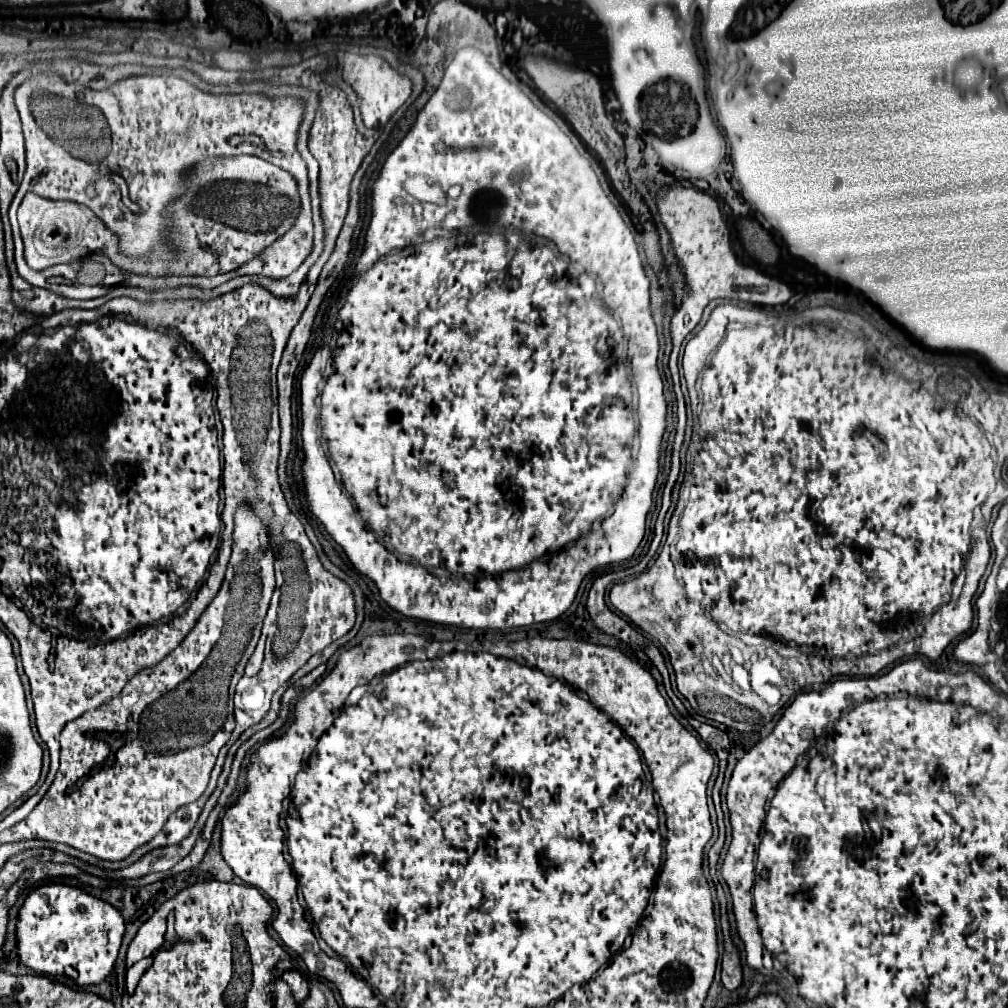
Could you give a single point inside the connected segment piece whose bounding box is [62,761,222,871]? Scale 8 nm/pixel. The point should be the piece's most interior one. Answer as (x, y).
(179, 827)

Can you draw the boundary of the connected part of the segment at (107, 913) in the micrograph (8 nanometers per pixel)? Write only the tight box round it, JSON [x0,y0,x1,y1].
[16,885,126,987]

